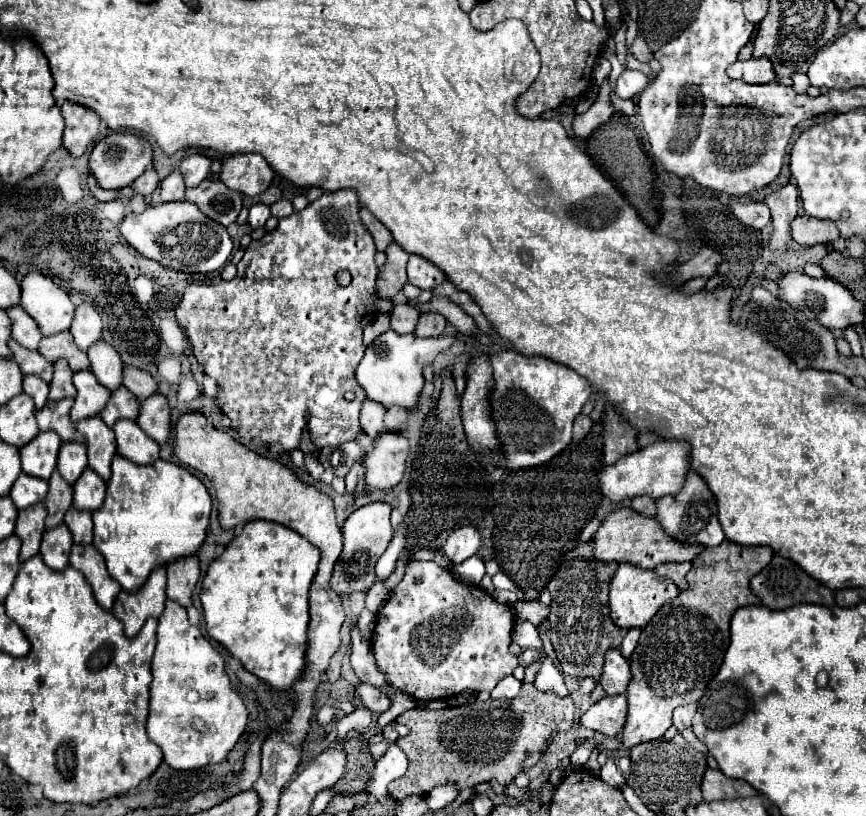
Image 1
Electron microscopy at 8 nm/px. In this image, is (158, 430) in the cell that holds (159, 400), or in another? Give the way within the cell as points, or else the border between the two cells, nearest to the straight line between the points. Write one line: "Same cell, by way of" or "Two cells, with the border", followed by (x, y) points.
Same cell, by way of (146, 421), (153, 430)

